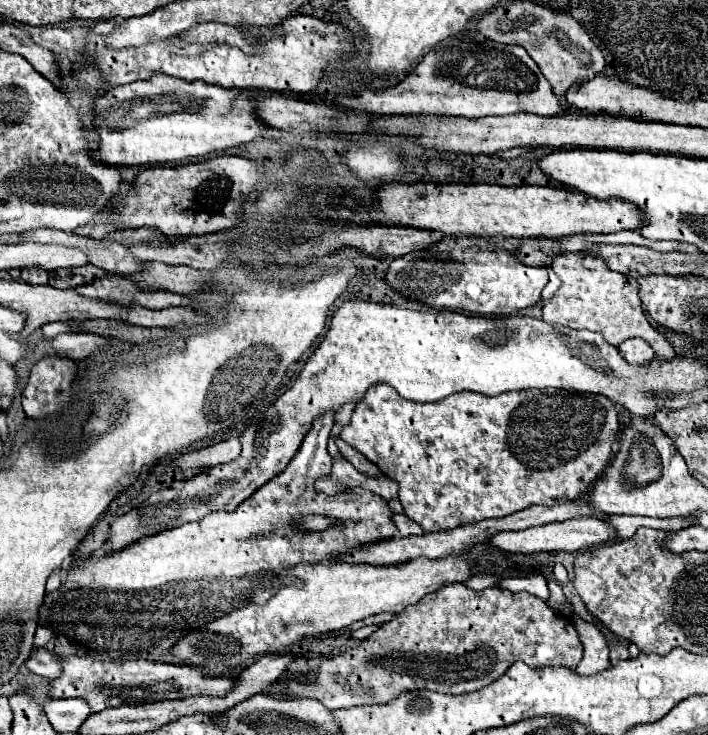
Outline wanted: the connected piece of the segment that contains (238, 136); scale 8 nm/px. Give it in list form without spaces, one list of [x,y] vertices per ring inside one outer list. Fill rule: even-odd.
[[[156,75],[148,83],[132,83],[126,87],[114,87],[110,93],[98,97],[94,101],[96,117],[110,117],[110,129],[98,129],[100,135],[100,159],[108,165],[156,165],[156,163],[180,163],[188,157],[206,157],[214,151],[224,151],[230,147],[238,147],[262,137],[264,121],[256,119],[256,103],[258,95],[250,89],[226,89],[220,85],[210,85],[204,81],[180,81],[166,75]],[[130,93],[148,93],[148,95],[168,95],[164,103],[156,103],[150,99],[128,99]]]

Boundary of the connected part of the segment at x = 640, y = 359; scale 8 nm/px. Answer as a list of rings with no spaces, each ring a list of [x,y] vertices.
[[[626,339],[624,343],[620,343],[620,355],[624,355],[624,359],[628,359],[630,363],[648,363],[648,359],[654,357],[652,347],[644,341],[644,339]]]

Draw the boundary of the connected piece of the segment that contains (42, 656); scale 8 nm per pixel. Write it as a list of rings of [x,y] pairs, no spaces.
[[[36,647],[32,649],[28,661],[26,661],[26,667],[36,673],[36,675],[42,675],[46,679],[56,679],[62,675],[62,669],[60,669],[60,661],[54,653],[50,653],[48,649],[44,647]]]

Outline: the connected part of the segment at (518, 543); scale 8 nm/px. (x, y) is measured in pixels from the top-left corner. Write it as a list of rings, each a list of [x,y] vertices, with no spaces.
[[[570,519],[568,523],[548,523],[544,527],[532,527],[514,533],[498,533],[488,539],[490,545],[508,553],[538,553],[538,551],[580,551],[608,541],[618,541],[614,529],[600,519]]]

